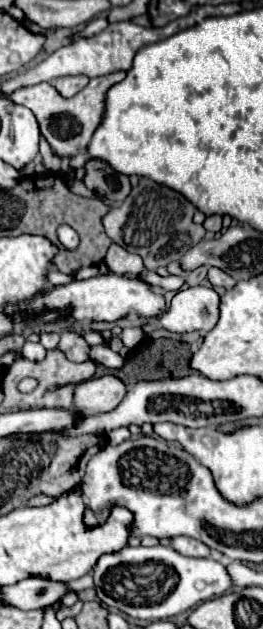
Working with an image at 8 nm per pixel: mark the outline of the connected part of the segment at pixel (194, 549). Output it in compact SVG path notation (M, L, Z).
M177 536L173 538L173 544L171 544L179 554L183 556L193 556L193 558L209 558L209 548L195 540L195 538L189 538L189 536Z

